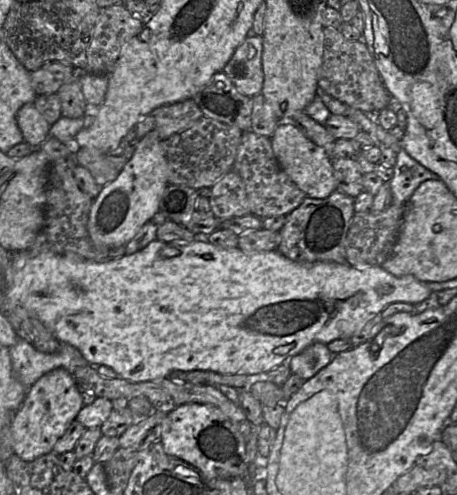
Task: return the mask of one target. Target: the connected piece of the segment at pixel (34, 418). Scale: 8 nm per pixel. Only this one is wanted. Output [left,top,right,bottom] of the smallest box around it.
[12,368,84,462]

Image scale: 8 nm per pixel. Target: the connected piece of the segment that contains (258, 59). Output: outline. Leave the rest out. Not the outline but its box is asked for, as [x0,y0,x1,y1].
[222,36,263,97]

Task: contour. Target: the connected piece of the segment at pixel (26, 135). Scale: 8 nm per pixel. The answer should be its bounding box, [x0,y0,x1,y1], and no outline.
[16,103,50,148]

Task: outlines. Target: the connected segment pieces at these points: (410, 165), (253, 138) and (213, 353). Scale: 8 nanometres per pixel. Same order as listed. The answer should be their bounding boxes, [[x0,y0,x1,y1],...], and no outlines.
[[389,149,440,205],[233,131,306,219],[3,239,432,383]]

